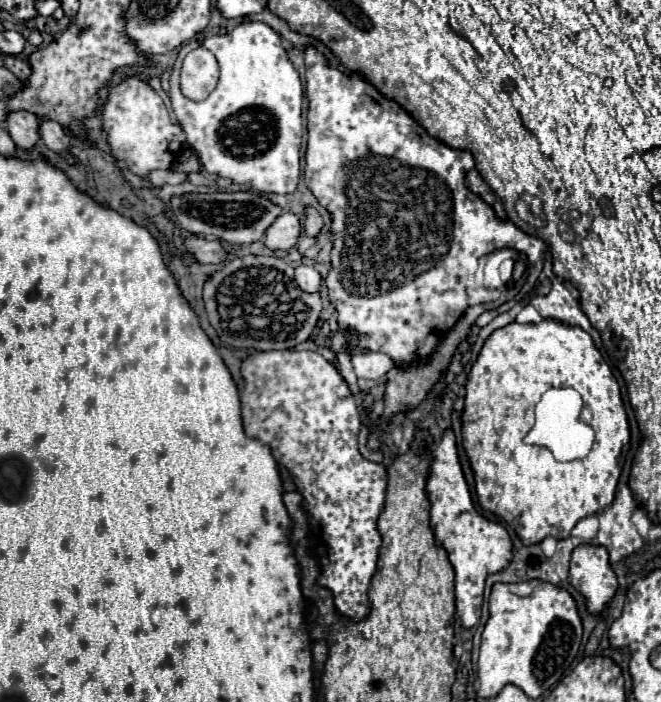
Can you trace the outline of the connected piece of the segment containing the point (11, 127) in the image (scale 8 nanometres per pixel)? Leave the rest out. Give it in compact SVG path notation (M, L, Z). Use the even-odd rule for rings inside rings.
M9 112L5 122L9 136L21 150L31 150L39 140L39 118L29 112Z

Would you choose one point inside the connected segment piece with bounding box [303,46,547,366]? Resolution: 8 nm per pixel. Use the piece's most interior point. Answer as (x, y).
(408, 234)

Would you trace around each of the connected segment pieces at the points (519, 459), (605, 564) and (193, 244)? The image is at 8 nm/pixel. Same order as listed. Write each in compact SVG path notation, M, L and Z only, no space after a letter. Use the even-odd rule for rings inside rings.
M541 320L537 324L519 324L511 322L503 328L497 328L483 344L465 384L465 406L461 412L461 432L463 432L463 448L471 462L471 470L475 476L475 492L481 508L503 518L523 544L537 544L545 536L555 536L557 540L567 538L571 528L585 516L601 512L605 506L613 502L615 488L619 482L621 466L619 454L625 444L629 444L629 422L623 408L619 384L611 374L609 364L603 360L601 352L595 348L591 336L579 328L569 326L557 320ZM571 386L583 396L583 414L581 418L593 426L597 438L587 458L573 462L559 462L549 456L547 448L531 446L523 442L527 428L531 428L531 408L535 408L535 400L547 388Z
M579 544L571 552L571 584L587 598L587 608L597 614L607 608L617 592L617 578L605 548Z
M187 236L187 238L183 238L183 246L199 264L221 262L225 258L225 252L223 252L219 240L205 240L201 236Z

